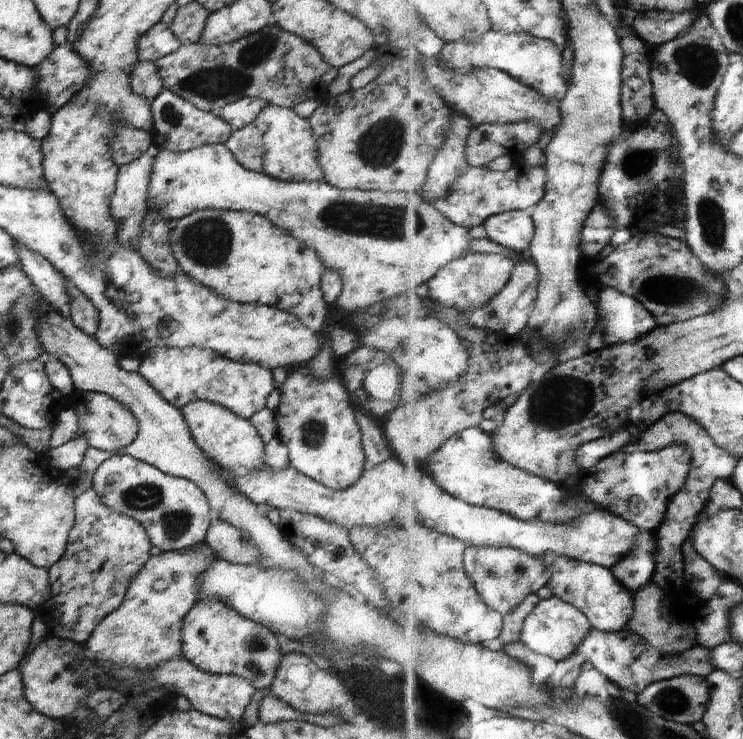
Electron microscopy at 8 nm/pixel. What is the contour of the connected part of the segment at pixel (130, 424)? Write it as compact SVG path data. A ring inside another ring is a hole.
M81 391L72 408L76 412L78 428L86 437L90 447L116 453L136 440L139 428L134 414L112 396L94 391Z

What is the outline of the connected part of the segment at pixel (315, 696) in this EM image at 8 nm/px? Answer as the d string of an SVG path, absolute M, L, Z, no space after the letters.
M296 651L283 654L269 689L278 700L304 714L336 714L344 723L350 723L360 714L360 708L334 670L322 669L312 661L312 656L298 654Z

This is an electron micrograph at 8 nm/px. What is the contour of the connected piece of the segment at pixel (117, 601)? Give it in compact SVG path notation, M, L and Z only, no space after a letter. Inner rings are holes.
M92 486L76 497L74 514L76 520L72 530L68 532L66 550L62 558L48 570L50 598L38 609L37 614L46 625L49 636L58 636L77 644L85 644L100 621L122 604L130 582L136 578L136 574L144 568L144 564L151 557L150 550L153 545L141 524L132 517L118 514L116 510L104 506Z

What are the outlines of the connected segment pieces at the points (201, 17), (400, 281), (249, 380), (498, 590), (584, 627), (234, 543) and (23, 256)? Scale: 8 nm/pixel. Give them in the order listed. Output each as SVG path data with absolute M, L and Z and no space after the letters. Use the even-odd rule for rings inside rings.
M192 1L178 8L169 28L181 45L198 43L208 16L210 13L204 6L199 2Z
M204 145L188 152L177 153L173 150L160 149L156 158L154 158L154 164L152 164L152 172L150 172L149 192L148 192L148 208L158 212L164 220L169 223L184 218L196 211L202 211L206 209L220 209L230 211L250 211L268 218L268 220L285 230L290 236L296 238L300 242L303 242L308 248L312 248L318 258L322 261L325 270L334 270L336 274L340 275L342 281L342 288L340 296L337 298L339 308L347 310L348 312L358 312L358 310L364 310L368 306L374 306L378 302L384 302L390 298L396 296L402 296L405 293L423 293L426 285L438 276L440 270L448 268L448 264L452 264L454 260L468 256L474 253L472 250L472 242L476 240L470 234L470 228L466 226L460 226L456 222L452 222L447 216L444 216L443 212L440 212L439 208L434 208L430 202L427 202L421 193L404 193L400 191L396 192L380 192L380 191L366 191L362 189L341 189L325 182L284 182L271 176L252 172L246 170L243 166L240 166L232 153L226 148L225 145Z
M188 347L173 349L152 348L141 355L137 373L168 402L182 408L194 400L208 400L220 404L234 414L250 420L254 414L266 408L266 398L277 388L272 370L256 363L234 362L208 349ZM212 386L220 388L213 390Z
M469 546L465 565L474 588L480 592L484 602L505 615L518 610L528 596L539 593L552 580L552 572L542 558L512 547Z
M554 595L549 599L541 599L536 610L528 616L522 632L522 643L536 653L546 654L556 661L562 661L578 652L580 644L584 644L593 628L583 609Z
M217 517L211 520L204 543L212 548L216 558L232 564L258 565L260 562L260 550L250 540L242 539L240 530L226 520Z
M16 242L19 267L28 275L47 304L62 316L70 317L70 294L66 292L64 275L60 274L42 254L28 250Z

